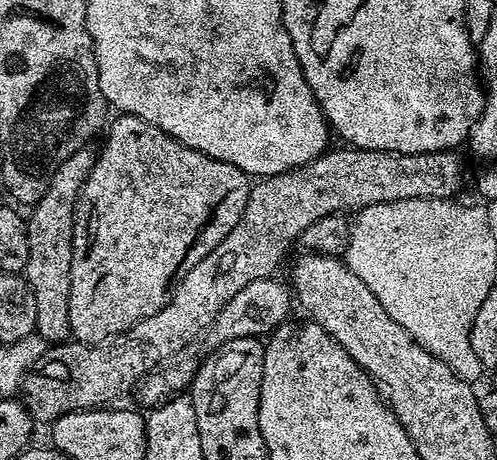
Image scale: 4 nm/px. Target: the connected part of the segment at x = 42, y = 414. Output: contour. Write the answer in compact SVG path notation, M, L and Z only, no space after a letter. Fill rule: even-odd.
M335 148L327 149L325 154L319 156L315 162L310 162L306 166L297 168L288 168L282 174L271 174L263 177L261 180L255 181L250 187L250 195L248 196L248 204L242 213L242 219L236 224L236 228L232 228L232 232L228 232L228 236L224 236L224 240L220 240L220 244L216 244L216 248L212 248L212 252L208 252L208 256L204 256L204 260L200 260L200 264L196 264L196 268L192 268L188 273L178 281L178 285L174 288L174 297L170 299L168 305L160 308L160 312L156 312L156 316L148 316L144 320L140 320L140 324L136 324L132 328L128 328L119 334L113 334L108 340L103 342L95 342L87 344L77 340L67 340L61 344L51 345L44 352L44 356L40 356L40 360L32 363L28 373L22 378L20 387L20 400L26 406L30 417L34 419L35 423L52 424L61 415L70 414L72 411L100 408L104 405L113 403L110 402L118 397L123 391L130 391L140 383L142 378L147 374L153 373L162 365L169 363L171 360L177 359L178 354L185 348L189 342L194 342L198 337L205 335L209 331L211 324L216 320L216 316L220 312L220 308L224 308L224 304L228 304L228 300L232 300L232 296L236 296L236 292L240 292L240 288L245 288L246 285L252 284L252 280L260 280L261 278L271 277L275 273L274 269L282 262L282 257L290 250L290 245L297 243L301 239L304 228L308 228L308 224L316 224L316 220L324 220L324 216L329 214L342 214L357 211L364 206L371 206L372 204L380 204L381 202L395 202L396 200L412 200L413 198L448 198L453 199L454 194L462 186L462 162L457 158L457 153L454 150L441 150L440 152L424 152L423 154L397 154L391 150L362 150L359 148L342 148L346 150L334 150Z

